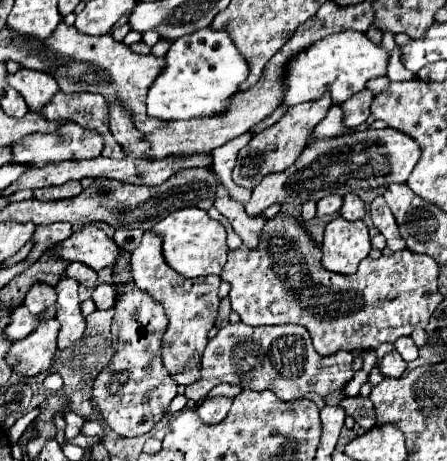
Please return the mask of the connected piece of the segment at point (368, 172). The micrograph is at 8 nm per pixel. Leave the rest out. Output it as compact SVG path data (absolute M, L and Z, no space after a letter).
M374 129L348 133L334 139L316 139L296 159L292 167L280 173L266 175L246 203L248 215L256 217L266 207L282 203L284 207L302 205L306 201L318 201L326 195L356 193L364 203L372 203L378 195L384 195L384 187L392 181L404 183L420 159L420 147L408 135L396 129Z

